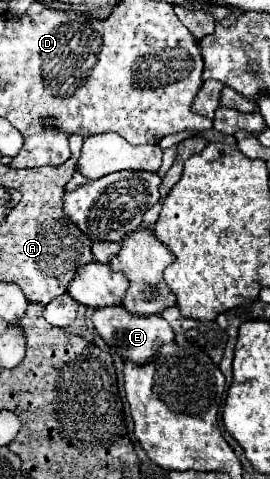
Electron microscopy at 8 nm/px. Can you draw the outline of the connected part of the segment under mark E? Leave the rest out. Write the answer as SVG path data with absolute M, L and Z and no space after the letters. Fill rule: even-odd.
M124 306L98 308L92 316L92 324L106 344L110 344L124 360L136 364L146 364L156 354L160 340L174 340L174 330L162 316L132 316Z

